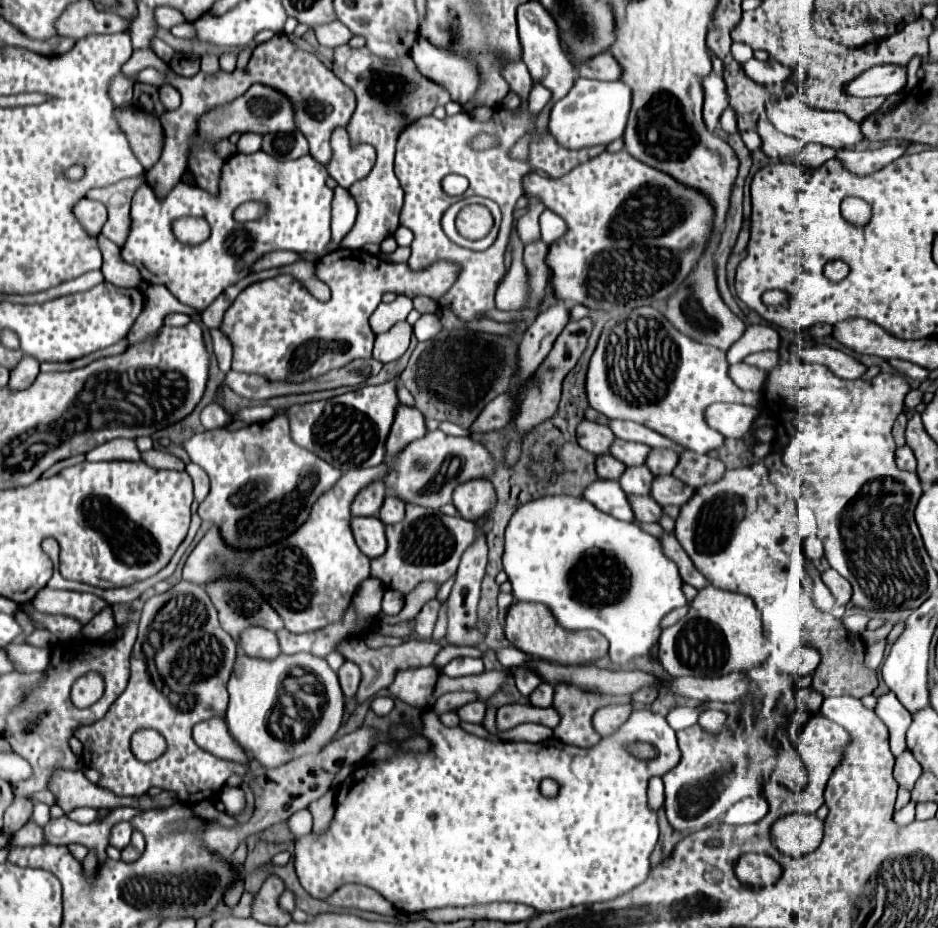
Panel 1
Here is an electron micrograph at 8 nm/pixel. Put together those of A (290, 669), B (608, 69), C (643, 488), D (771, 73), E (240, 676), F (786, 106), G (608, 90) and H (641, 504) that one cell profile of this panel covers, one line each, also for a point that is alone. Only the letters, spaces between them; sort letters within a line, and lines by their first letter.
A E
B
C
D
F
G
H

